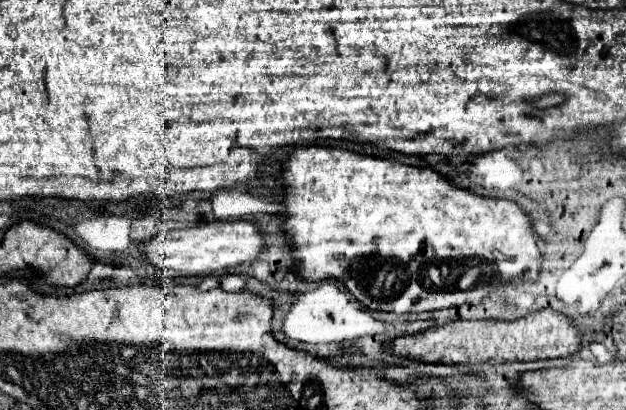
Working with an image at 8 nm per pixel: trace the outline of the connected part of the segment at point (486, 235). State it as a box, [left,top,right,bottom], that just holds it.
[285,145,543,313]

